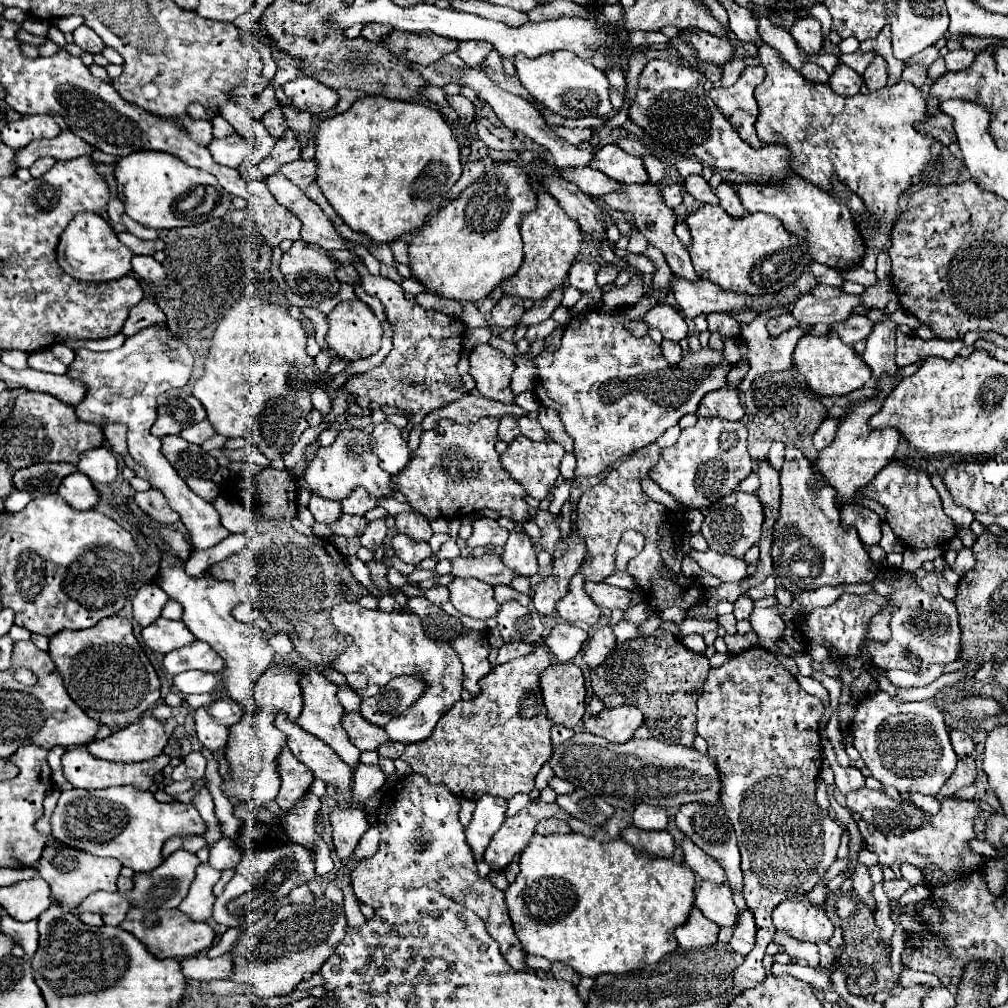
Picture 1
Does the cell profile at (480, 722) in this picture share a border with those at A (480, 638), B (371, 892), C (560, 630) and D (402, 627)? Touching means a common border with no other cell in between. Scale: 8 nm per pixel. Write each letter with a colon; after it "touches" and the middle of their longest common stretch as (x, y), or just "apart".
A: touches (481, 679)
B: touches (437, 784)
C: touches (548, 649)
D: touches (435, 725)

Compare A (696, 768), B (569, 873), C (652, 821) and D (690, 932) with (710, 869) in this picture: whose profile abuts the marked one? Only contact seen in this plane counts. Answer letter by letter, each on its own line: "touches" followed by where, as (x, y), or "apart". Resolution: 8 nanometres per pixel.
A: apart
B: touches (691, 870)
C: apart
D: apart

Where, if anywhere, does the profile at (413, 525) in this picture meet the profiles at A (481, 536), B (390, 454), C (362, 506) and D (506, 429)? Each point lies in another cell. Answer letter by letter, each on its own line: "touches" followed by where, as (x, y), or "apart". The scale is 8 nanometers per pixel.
A: apart
B: apart
C: apart
D: apart

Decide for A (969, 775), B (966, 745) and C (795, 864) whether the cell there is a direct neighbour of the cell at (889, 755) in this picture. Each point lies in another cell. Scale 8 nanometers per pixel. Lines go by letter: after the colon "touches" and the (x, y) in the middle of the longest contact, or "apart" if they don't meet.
A: touches (948, 777)
B: touches (952, 744)
C: apart

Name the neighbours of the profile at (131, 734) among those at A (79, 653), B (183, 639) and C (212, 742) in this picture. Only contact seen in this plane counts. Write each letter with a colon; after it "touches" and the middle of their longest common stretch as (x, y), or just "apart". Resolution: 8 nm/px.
A: touches (131, 723)
B: apart
C: apart

